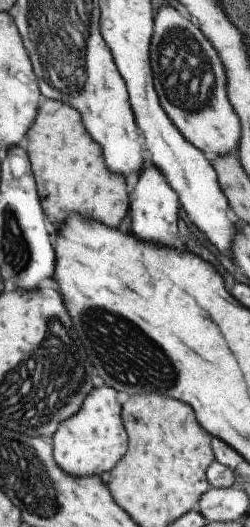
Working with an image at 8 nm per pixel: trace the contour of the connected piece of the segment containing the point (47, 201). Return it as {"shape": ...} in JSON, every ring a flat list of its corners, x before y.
{"shape":[[47,99,40,103,35,122,27,131,26,152,31,160,31,166,33,166,33,174,37,178,37,192,39,192,43,210,57,228,61,228,65,224,65,218,69,214,81,214,83,218,97,220,101,224,107,224,109,228,117,228,123,222,123,218,129,214,130,183,127,183,123,176,117,176,105,168,101,145,91,138,91,134,83,126,81,114,67,102]]}

